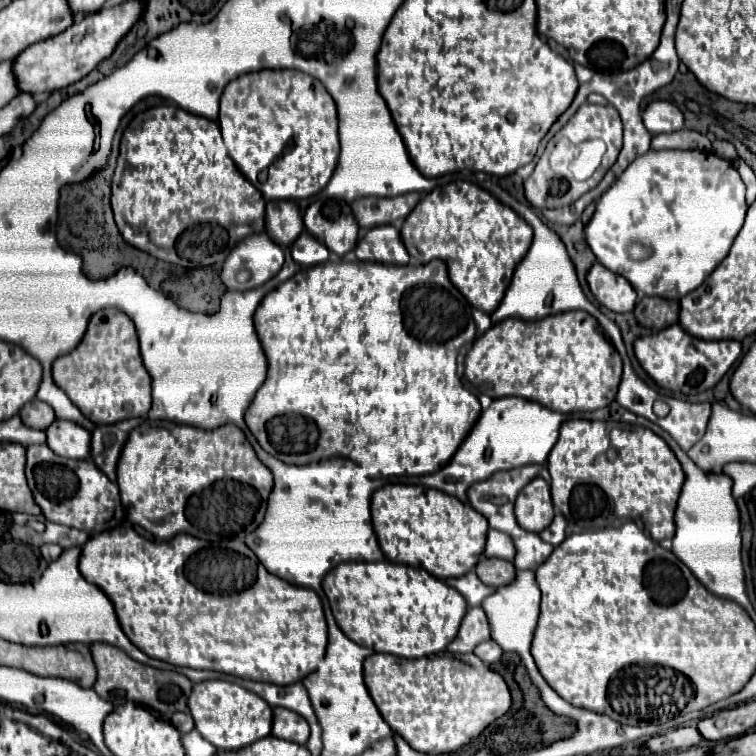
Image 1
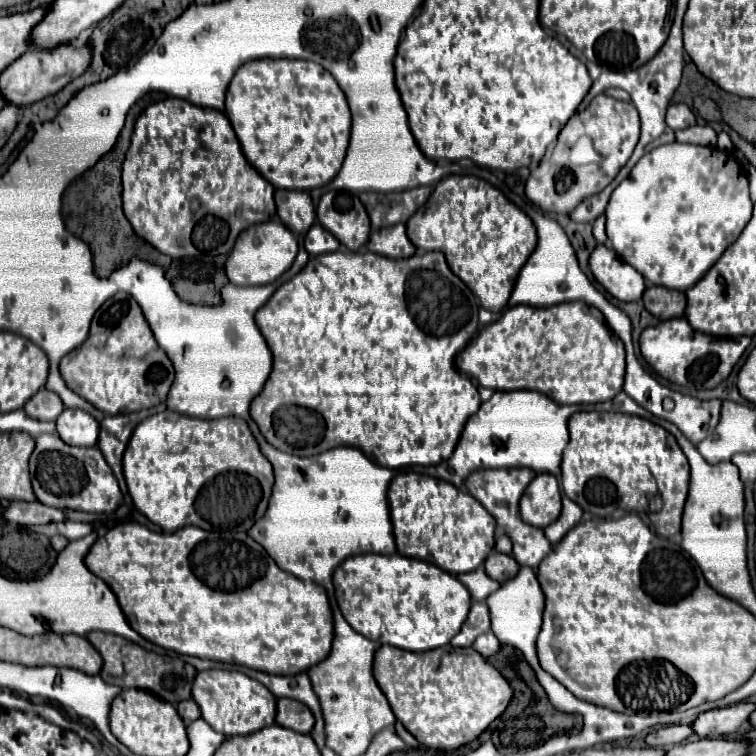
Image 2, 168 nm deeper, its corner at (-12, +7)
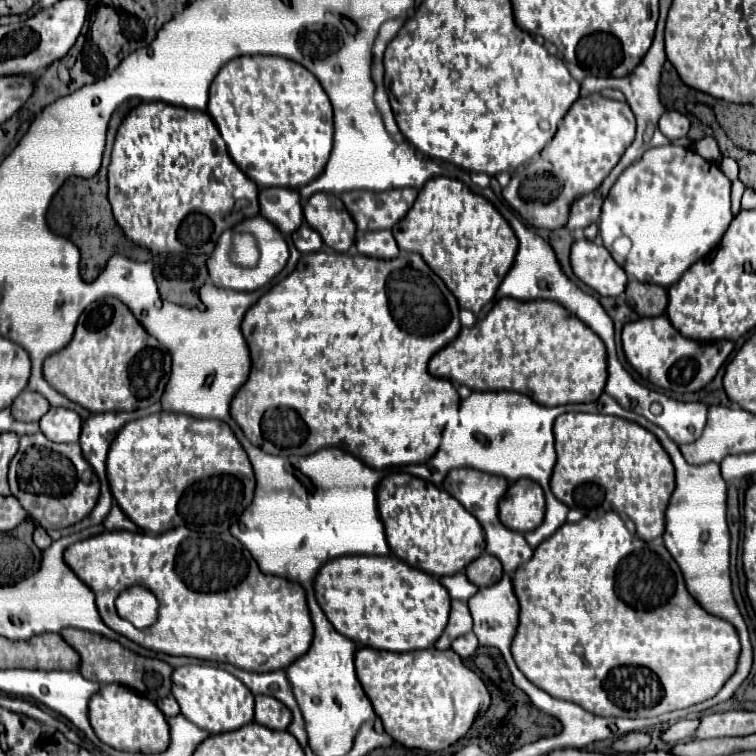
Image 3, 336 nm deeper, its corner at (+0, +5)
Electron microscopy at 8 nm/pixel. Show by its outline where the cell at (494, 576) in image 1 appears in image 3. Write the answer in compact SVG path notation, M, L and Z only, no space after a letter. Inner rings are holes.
M482 553L476 561L472 561L472 565L466 567L466 577L476 587L490 587L496 581L500 581L502 565L500 561L496 561L496 557Z

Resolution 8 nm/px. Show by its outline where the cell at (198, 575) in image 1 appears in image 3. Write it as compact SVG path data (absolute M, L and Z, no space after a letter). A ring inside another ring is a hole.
M176 527L166 533L144 535L130 531L104 531L100 535L88 537L70 545L64 551L64 561L72 571L94 591L96 605L102 621L114 629L116 633L132 639L134 643L168 655L186 655L198 659L210 659L218 663L232 663L244 671L278 671L286 669L292 661L296 661L302 653L308 651L312 643L312 621L306 605L306 593L300 583L288 581L276 575L264 575L252 555L236 541L228 529L214 527L212 533L198 533L188 527ZM200 541L208 541L212 545L210 555L202 555L204 551L192 551L190 545ZM128 585L144 585L152 589L156 597L160 597L160 621L152 625L152 629L136 629L128 625L128 621L120 619L114 611L114 599Z

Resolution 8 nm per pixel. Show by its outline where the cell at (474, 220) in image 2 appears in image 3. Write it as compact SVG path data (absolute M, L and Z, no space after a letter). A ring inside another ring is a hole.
M434 177L426 181L406 217L392 227L400 251L418 253L428 267L454 293L462 309L474 315L496 295L502 277L510 271L518 239L508 221L482 195L472 193L460 181Z

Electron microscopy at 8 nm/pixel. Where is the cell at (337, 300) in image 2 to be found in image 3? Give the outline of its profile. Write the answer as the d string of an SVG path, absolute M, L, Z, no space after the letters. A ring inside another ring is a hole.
M320 251L320 253L308 253L302 255L296 269L284 277L280 283L276 283L268 293L264 293L256 305L248 309L242 321L242 335L250 349L252 369L248 375L248 381L236 391L230 403L230 415L240 425L248 441L252 445L264 449L270 455L308 455L322 447L336 445L338 449L348 449L354 457L360 457L366 465L372 465L376 469L384 469L388 465L410 465L410 463L426 463L440 445L440 433L448 421L448 413L452 409L458 409L460 397L454 389L454 385L448 379L436 379L428 373L428 361L430 357L440 351L444 345L448 345L456 335L460 333L460 319L458 319L458 301L456 297L446 289L442 279L434 275L428 265L422 261L420 255L402 255L396 259L372 259L366 255L346 255L346 253L334 253L334 251ZM406 289L414 291L414 301L422 299L418 305L408 305L404 293Z

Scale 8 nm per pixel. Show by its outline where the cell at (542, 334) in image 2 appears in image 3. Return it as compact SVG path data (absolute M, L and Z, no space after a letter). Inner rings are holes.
M512 297L498 299L488 315L476 321L474 327L462 327L458 337L432 357L428 371L434 377L466 385L468 389L516 389L518 393L528 393L528 397L540 401L540 405L596 401L604 391L608 375L604 343L592 329L588 329L588 325L578 321L576 315L568 313L556 301L518 301Z

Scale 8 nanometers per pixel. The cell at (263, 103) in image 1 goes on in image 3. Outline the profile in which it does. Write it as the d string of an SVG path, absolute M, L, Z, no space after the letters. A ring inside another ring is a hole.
M248 55L228 61L210 85L208 113L226 141L230 157L258 187L300 189L316 179L328 163L334 137L330 99L318 79L290 59L276 55Z

